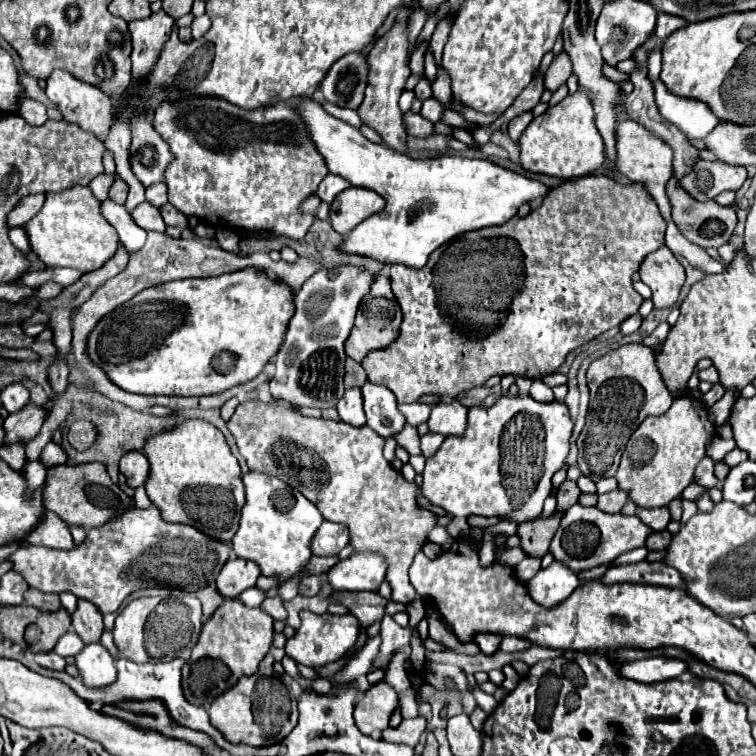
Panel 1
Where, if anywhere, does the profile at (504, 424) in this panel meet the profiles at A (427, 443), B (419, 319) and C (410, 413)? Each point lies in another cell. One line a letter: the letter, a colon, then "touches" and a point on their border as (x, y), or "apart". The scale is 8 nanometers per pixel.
A: touches (437, 449)
B: touches (524, 378)
C: apart

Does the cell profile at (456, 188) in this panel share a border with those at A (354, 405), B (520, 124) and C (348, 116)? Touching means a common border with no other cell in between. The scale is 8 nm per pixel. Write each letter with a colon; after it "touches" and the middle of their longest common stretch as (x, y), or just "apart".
A: apart
B: apart
C: touches (338, 118)

